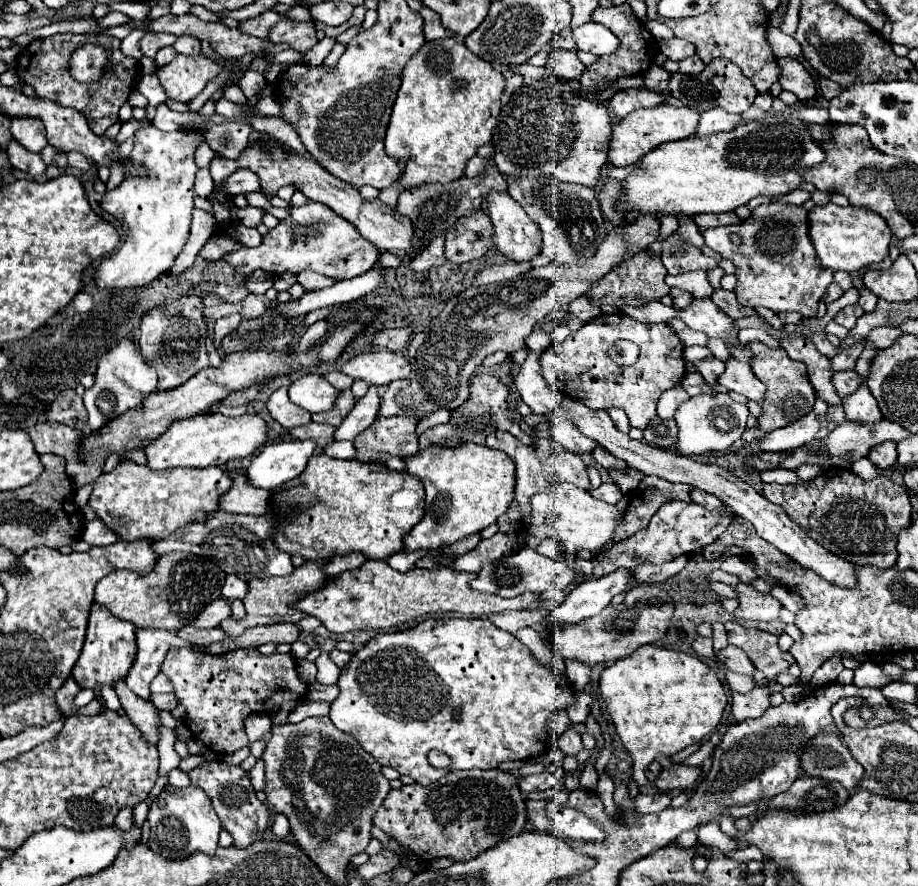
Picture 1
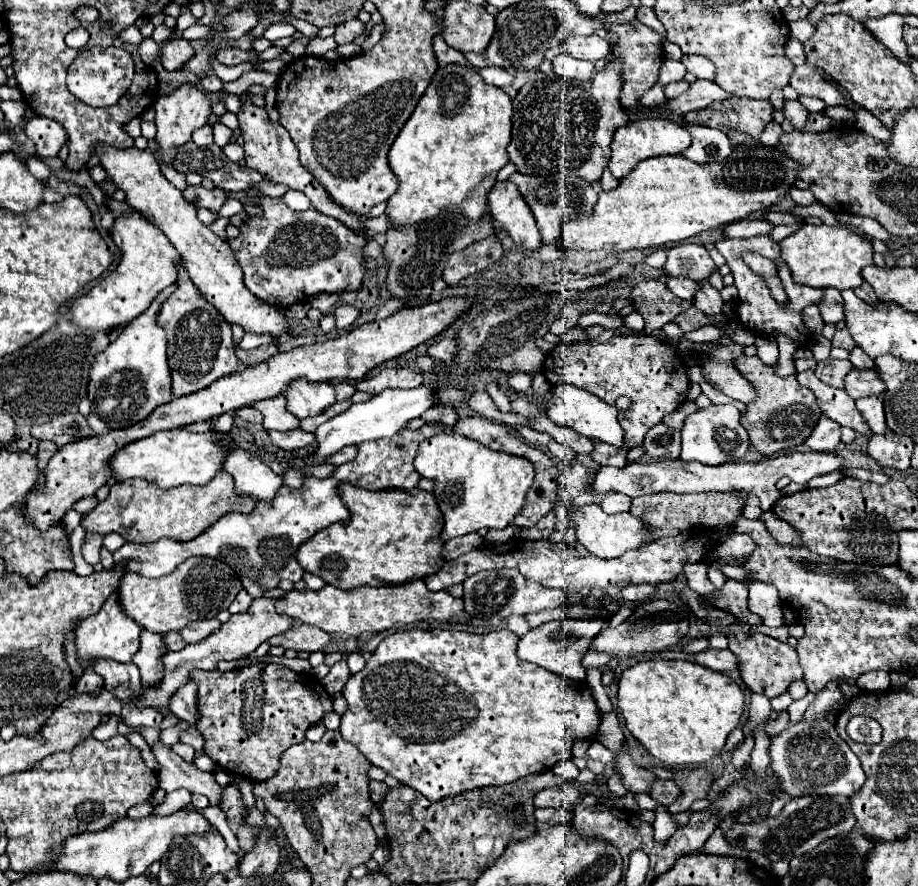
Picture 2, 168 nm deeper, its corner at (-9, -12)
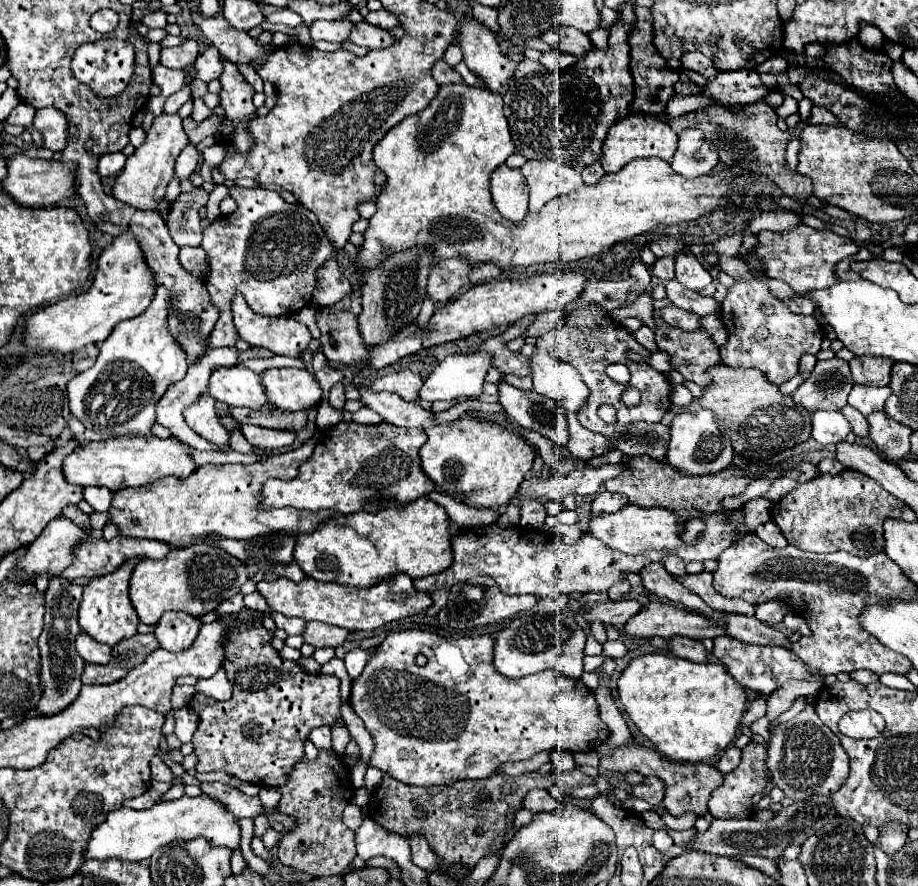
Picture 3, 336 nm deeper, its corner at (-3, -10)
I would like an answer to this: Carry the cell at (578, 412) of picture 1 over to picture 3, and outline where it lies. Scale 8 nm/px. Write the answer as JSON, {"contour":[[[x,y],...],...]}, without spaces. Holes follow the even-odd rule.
{"contour":[[[557,329],[550,330],[537,340],[537,354],[531,356],[533,386],[537,394],[557,400],[565,412],[577,414],[587,404],[589,388],[575,368],[569,368],[569,364],[561,360],[553,360],[556,334]]]}

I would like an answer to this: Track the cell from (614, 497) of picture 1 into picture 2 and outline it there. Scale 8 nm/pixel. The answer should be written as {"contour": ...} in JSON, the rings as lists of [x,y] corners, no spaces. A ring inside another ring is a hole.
{"contour":[[[607,494],[601,500],[601,508],[607,514],[617,514],[617,512],[629,512],[631,506],[631,498],[623,496],[623,494]]]}

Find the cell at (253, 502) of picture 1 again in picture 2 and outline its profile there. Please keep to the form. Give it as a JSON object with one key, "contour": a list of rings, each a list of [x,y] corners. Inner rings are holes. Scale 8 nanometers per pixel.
{"contour":[[[231,442],[231,450],[233,452],[227,454],[227,462],[223,462],[223,470],[235,478],[237,494],[271,500],[283,484],[279,474],[263,464],[255,454],[239,448],[235,442]]]}

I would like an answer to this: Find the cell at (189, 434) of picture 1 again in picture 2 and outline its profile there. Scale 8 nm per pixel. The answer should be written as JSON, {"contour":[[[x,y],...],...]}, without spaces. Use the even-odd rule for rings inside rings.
{"contour":[[[183,428],[167,430],[167,432],[155,432],[147,438],[135,440],[121,450],[117,450],[111,456],[111,474],[117,482],[131,480],[131,478],[143,478],[157,482],[161,488],[177,488],[177,486],[203,486],[207,484],[223,464],[223,458],[227,454],[227,448],[219,446],[215,440],[215,434],[209,432],[187,432]]]}

